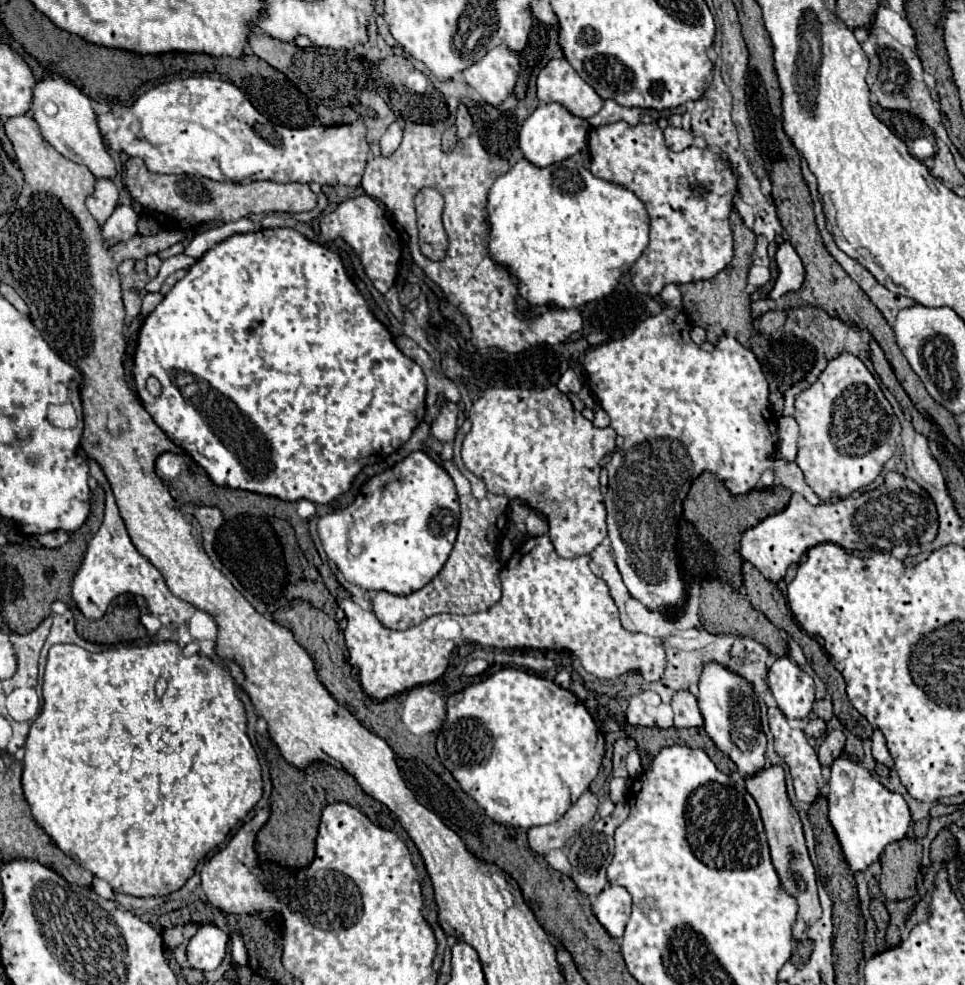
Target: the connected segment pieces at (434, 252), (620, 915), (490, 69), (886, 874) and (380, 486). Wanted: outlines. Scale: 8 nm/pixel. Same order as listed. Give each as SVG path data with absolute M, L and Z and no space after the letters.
M422 188L416 194L414 204L416 204L420 250L430 260L442 260L448 248L446 230L442 226L444 198L434 188Z
M606 886L594 900L592 910L598 922L608 930L612 938L624 934L626 922L630 918L630 894L622 886Z
M496 46L480 62L466 68L462 76L468 86L480 94L482 102L498 106L514 92L518 72L518 56L512 54L506 46Z
M902 838L884 848L880 856L880 890L888 900L908 900L916 894L920 858L922 844L912 838Z
M412 452L394 468L388 468L382 474L370 478L348 508L324 514L318 520L318 534L326 556L338 566L348 582L364 590L384 590L406 596L424 588L442 570L456 540L458 520L458 494L448 472L440 468L428 454Z

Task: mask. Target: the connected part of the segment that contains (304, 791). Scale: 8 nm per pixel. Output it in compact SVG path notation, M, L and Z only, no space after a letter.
M276 756L270 764L270 776L272 781L270 818L268 818L268 824L256 836L256 848L262 858L272 858L290 868L302 868L302 866L310 864L314 858L314 840L316 840L322 808L328 804L334 804L334 802L348 802L350 806L360 808L376 826L396 832L404 840L404 844L410 848L412 864L418 872L418 880L420 880L422 896L424 896L424 904L426 904L426 907L422 909L423 916L432 928L438 925L438 922L432 922L436 917L431 914L434 912L434 890L432 890L432 884L426 874L426 868L424 868L418 848L414 846L410 836L402 830L402 826L396 824L396 820L392 820L390 810L386 806L370 800L366 796L366 792L358 786L358 782L346 770L334 768L332 764L326 764L326 762L314 762L306 768L296 768L296 766L288 764L286 760L282 760L282 756Z

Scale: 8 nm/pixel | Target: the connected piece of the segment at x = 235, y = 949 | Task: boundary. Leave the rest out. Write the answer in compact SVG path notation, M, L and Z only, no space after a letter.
M232 934L232 966L242 966L242 964L248 964L248 954L246 954L246 948L240 940L240 936Z

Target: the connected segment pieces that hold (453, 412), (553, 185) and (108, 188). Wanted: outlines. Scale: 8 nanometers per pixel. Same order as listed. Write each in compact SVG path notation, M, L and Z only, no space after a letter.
M452 402L444 404L444 408L440 410L438 418L430 428L430 436L440 442L452 442L456 436L456 418L458 418L458 406Z
M522 158L492 184L488 194L488 214L490 258L498 266L508 268L510 276L518 282L518 294L530 308L548 304L556 308L580 308L612 294L622 274L634 266L648 244L650 216L642 200L620 184L596 178L588 168L574 160L538 168Z
M96 178L94 194L86 198L86 206L88 206L90 214L98 220L98 224L104 224L108 220L108 216L114 212L116 204L118 204L118 188L116 188L114 180Z

